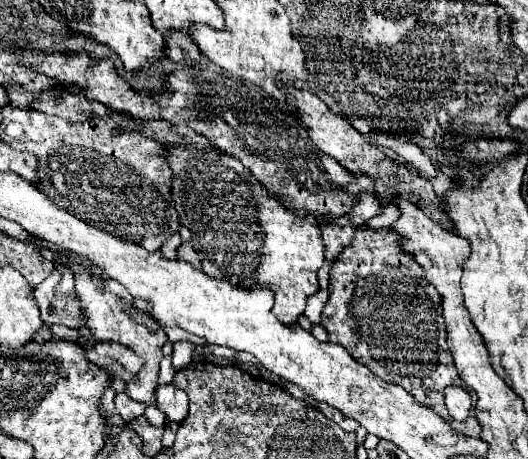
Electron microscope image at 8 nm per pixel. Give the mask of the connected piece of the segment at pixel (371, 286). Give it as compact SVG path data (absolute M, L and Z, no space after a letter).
M360 226L354 234L354 242L342 250L336 258L334 266L330 268L330 298L326 302L322 314L322 326L326 326L330 340L342 344L354 360L368 366L378 378L386 382L400 384L406 392L410 392L418 402L432 408L440 414L454 430L470 436L480 436L482 428L476 416L470 416L464 422L456 422L450 418L444 406L444 388L448 384L462 386L462 380L456 372L452 352L446 344L446 322L442 318L442 298L438 290L426 280L424 268L416 262L412 254L404 250L404 238L398 236L394 230L368 230Z

